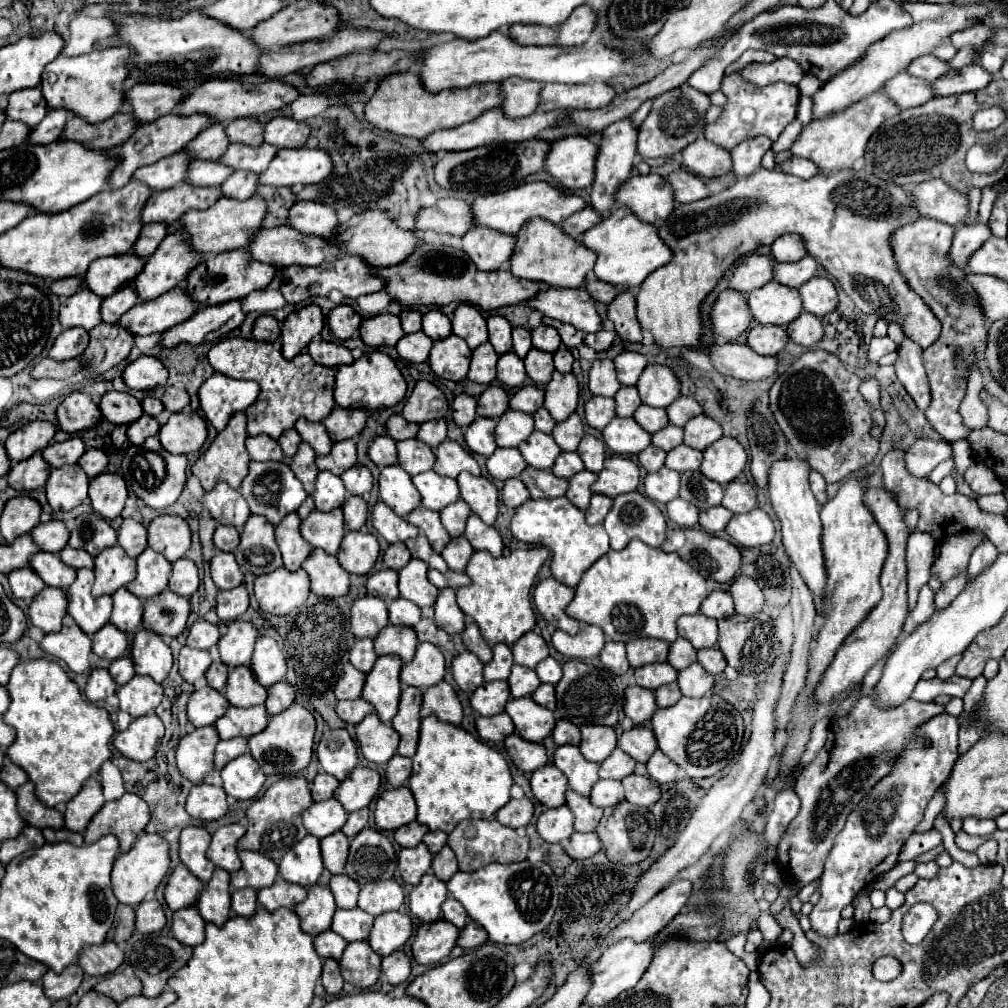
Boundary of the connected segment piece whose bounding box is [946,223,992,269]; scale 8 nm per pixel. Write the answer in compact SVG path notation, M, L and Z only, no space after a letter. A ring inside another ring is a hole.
M972 223L972 225L962 225L956 229L954 239L952 239L952 247L948 251L948 259L950 263L954 263L960 269L966 269L968 257L990 237L990 229L988 225L980 225L980 223Z

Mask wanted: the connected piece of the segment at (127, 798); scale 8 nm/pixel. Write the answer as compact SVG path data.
M126 793L122 799L104 803L94 819L90 821L84 841L94 843L104 835L116 835L120 841L120 849L130 851L136 837L144 831L150 821L150 809L140 795Z

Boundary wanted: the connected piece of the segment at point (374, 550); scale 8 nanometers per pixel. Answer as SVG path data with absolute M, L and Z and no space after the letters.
M348 531L338 553L338 561L340 565L344 565L348 573L366 575L374 567L378 555L380 555L380 545L372 533Z

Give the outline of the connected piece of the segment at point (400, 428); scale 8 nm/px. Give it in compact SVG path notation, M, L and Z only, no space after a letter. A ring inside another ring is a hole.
M392 415L386 423L386 431L394 441L404 441L404 439L412 439L418 433L418 425L416 423L408 423L404 421L402 415Z

